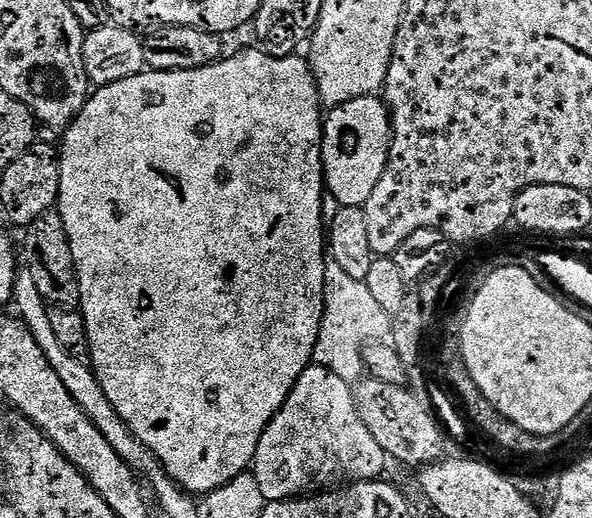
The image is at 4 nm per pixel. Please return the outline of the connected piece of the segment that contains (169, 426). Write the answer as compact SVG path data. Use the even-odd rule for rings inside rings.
M266 49L243 50L240 54L228 53L219 61L209 64L205 68L189 68L177 72L165 72L164 70L152 70L144 68L137 76L125 76L125 80L117 80L113 84L105 84L98 87L87 99L85 108L81 108L79 115L74 118L70 126L66 127L59 156L61 168L61 188L57 209L61 220L65 224L65 232L69 236L69 248L73 248L73 264L77 268L77 280L81 288L81 300L79 306L85 320L85 328L89 336L89 348L91 349L91 361L89 363L95 371L95 379L101 384L105 396L109 396L109 404L125 420L125 424L135 436L151 452L166 472L179 486L183 487L192 496L206 496L215 489L229 484L238 474L249 470L254 463L257 444L261 444L261 436L265 428L277 416L277 412L285 404L289 392L297 384L301 372L305 372L307 366L312 365L315 356L315 345L321 332L321 320L323 319L323 305L325 304L325 272L327 271L328 255L325 253L325 218L323 222L323 198L325 199L325 183L323 180L323 120L325 117L324 107L319 100L319 86L315 83L315 73L311 70L310 61L306 57L292 56L278 58L268 54Z

